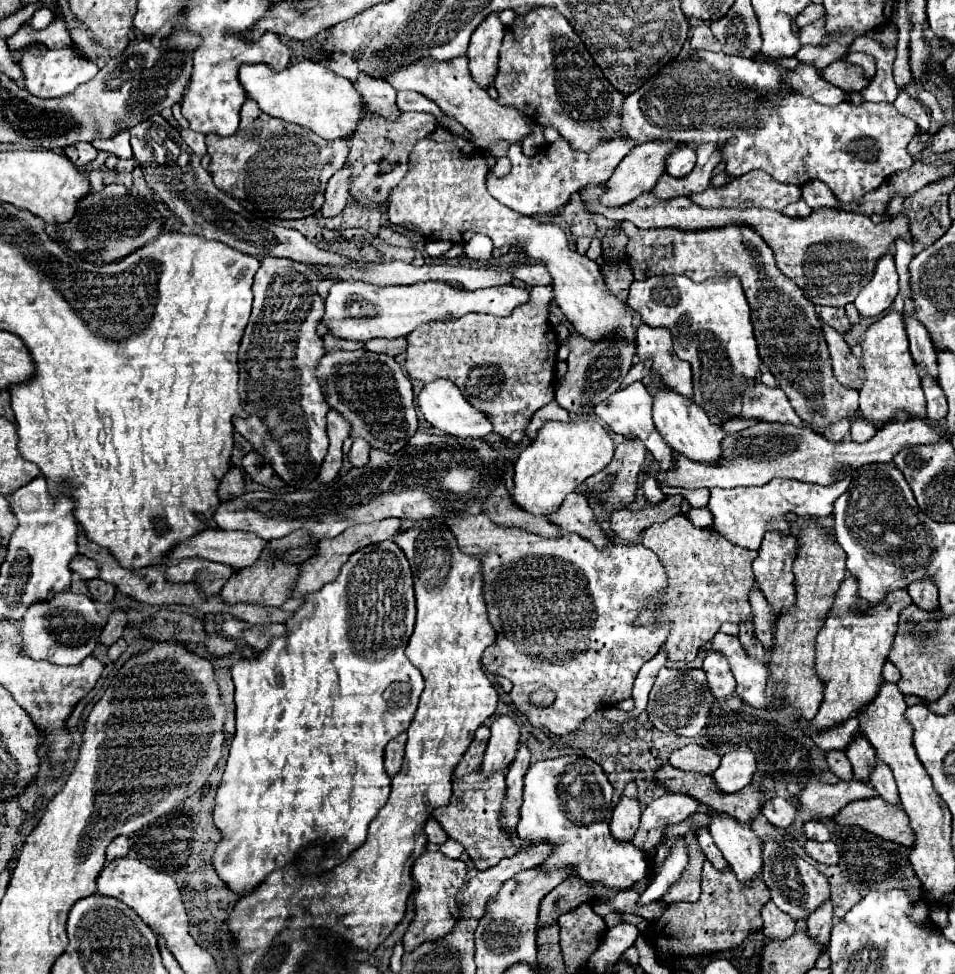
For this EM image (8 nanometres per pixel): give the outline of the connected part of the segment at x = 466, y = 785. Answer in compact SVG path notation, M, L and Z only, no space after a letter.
M477 770L463 778L455 778L451 802L433 812L433 818L443 826L449 838L463 844L465 852L469 854L473 862L473 868L479 872L495 866L501 858L513 856L517 852L517 846L521 844L515 834L507 834L499 828L503 794L505 794L505 774L503 772L497 772L491 778L483 778L481 770Z

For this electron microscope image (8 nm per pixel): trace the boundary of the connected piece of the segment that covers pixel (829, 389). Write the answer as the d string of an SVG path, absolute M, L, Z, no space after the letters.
M625 221L618 223L617 228L623 230L629 240L625 254L627 266L631 266L635 280L645 280L659 274L679 274L691 278L693 282L705 282L709 278L717 278L719 274L733 274L741 280L743 292L751 306L751 322L763 364L771 370L801 420L821 430L841 418L851 420L853 414L859 412L857 392L835 382L831 356L815 304L805 298L795 282L779 272L773 252L763 238L751 234L749 226L683 232L671 228L643 230Z

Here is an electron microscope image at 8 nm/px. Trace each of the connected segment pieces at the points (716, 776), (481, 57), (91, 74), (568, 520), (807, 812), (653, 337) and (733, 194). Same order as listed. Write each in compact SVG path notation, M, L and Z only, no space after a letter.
M733 748L721 758L721 766L711 774L717 788L725 794L743 790L755 774L755 756L747 748Z
M491 14L471 36L467 58L469 58L469 72L471 78L483 88L489 90L493 78L497 76L497 60L499 60L499 46L503 40L505 26L499 22L499 16Z
M65 48L65 50L47 50L45 56L23 56L21 62L23 74L27 76L27 90L33 96L41 98L59 98L73 92L79 84L94 78L99 68L95 62L85 60L81 50Z
M569 494L563 506L559 508L559 514L551 514L549 520L555 522L565 532L573 532L587 538L597 550L605 550L609 546L609 538L599 526L585 496Z
M811 778L803 792L797 796L799 808L795 816L793 830L803 832L803 826L811 820L823 820L833 818L843 806L855 800L865 800L875 796L873 786L851 780L851 782L837 782L837 784L825 784L817 778Z
M641 324L637 328L637 356L641 362L653 362L651 374L659 376L663 386L685 398L693 398L691 366L689 362L679 360L671 350L669 330Z
M753 170L731 184L721 188L709 186L703 194L693 194L691 200L703 208L767 208L767 210L783 210L787 204L801 200L801 188L793 184L781 184L763 170Z

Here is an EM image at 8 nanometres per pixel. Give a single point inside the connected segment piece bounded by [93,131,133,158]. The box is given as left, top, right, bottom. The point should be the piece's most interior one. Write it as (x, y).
(120, 145)

